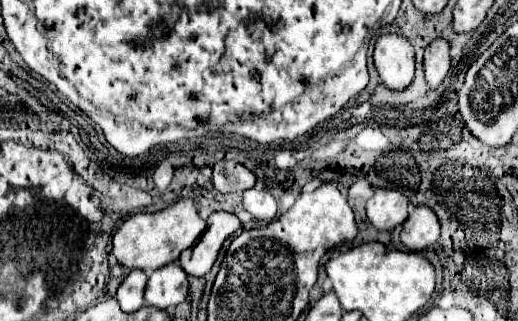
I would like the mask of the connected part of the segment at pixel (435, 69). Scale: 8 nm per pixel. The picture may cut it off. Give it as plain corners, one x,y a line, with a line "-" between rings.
437,38
425,48
423,66
425,66
425,78
427,78
429,88
437,88
449,72
449,66
451,66
449,46
451,46
449,40

